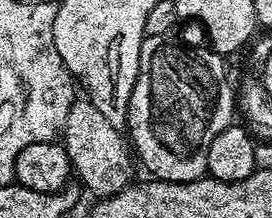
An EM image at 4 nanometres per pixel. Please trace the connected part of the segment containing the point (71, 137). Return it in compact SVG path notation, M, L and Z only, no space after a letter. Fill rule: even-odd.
M88 98L74 99L67 114L63 143L69 160L73 163L76 179L83 188L85 183L86 190L94 192L94 197L104 198L111 194L119 194L134 179L135 160L122 129L111 126L111 122L103 118L102 112L95 110Z

